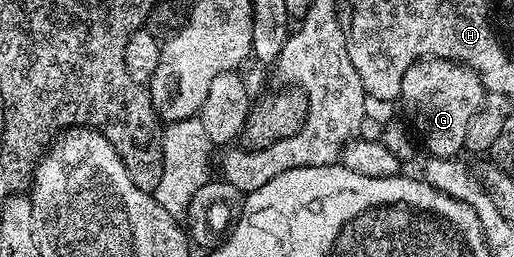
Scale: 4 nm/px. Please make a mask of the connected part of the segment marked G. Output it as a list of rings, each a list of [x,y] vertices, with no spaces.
[[[441,58],[418,59],[401,81],[398,100],[407,123],[422,138],[431,157],[453,159],[466,145],[468,123],[486,96],[482,79],[473,70]]]

